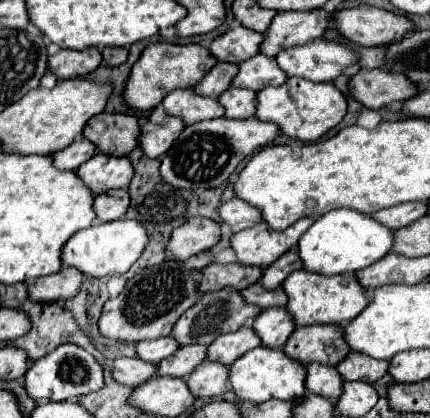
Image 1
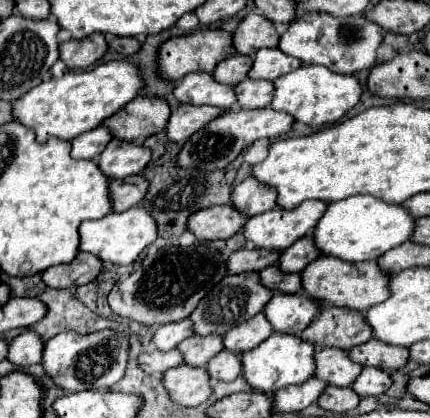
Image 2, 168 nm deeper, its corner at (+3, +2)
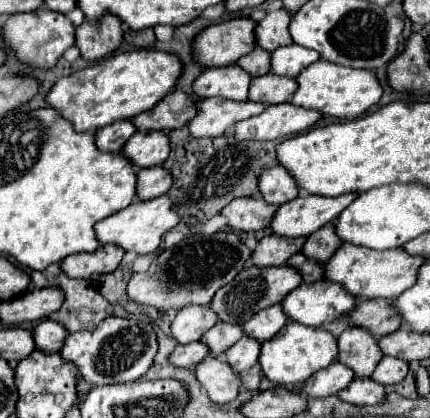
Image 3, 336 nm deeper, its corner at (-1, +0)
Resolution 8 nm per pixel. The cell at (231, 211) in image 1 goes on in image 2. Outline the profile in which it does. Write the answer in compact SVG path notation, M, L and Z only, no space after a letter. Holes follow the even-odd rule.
M248 176L242 184L238 184L232 192L234 206L248 216L262 214L276 206L276 190L268 190L268 186L260 186L256 178Z

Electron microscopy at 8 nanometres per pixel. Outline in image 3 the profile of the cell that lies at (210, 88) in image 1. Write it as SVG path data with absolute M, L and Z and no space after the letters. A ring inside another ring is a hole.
M256 46L250 54L242 56L236 64L240 64L240 68L244 68L244 72L248 72L252 78L256 78L256 76L264 76L264 74L268 74L270 54L264 52L260 46Z

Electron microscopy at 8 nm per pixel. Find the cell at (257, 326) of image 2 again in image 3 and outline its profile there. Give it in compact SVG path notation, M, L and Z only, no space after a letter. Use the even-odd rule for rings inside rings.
M280 304L272 306L272 308L264 308L260 312L256 312L242 328L244 328L244 334L258 340L258 342L264 342L272 336L276 336L276 332L280 332L280 328L288 322L288 318L284 318L282 314L282 308Z

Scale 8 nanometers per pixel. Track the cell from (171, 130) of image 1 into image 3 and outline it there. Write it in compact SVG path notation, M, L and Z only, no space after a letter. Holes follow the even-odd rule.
M198 100L198 114L188 122L188 130L194 138L214 138L226 134L236 122L252 118L264 110L258 102L232 102L232 100Z

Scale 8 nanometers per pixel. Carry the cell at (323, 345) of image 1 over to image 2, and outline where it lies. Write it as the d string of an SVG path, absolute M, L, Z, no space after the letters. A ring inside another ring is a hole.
M324 306L320 316L300 338L306 338L316 346L352 350L372 338L372 328L368 328L364 314L358 310L336 310L336 306Z

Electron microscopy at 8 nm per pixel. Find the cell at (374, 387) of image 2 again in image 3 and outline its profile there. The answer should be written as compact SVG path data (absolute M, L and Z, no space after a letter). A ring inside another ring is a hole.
M384 356L378 362L378 366L376 366L376 370L374 370L374 374L370 378L374 382L386 386L386 388L392 388L392 386L396 386L396 384L400 384L404 380L406 372L408 372L408 364L404 360Z

